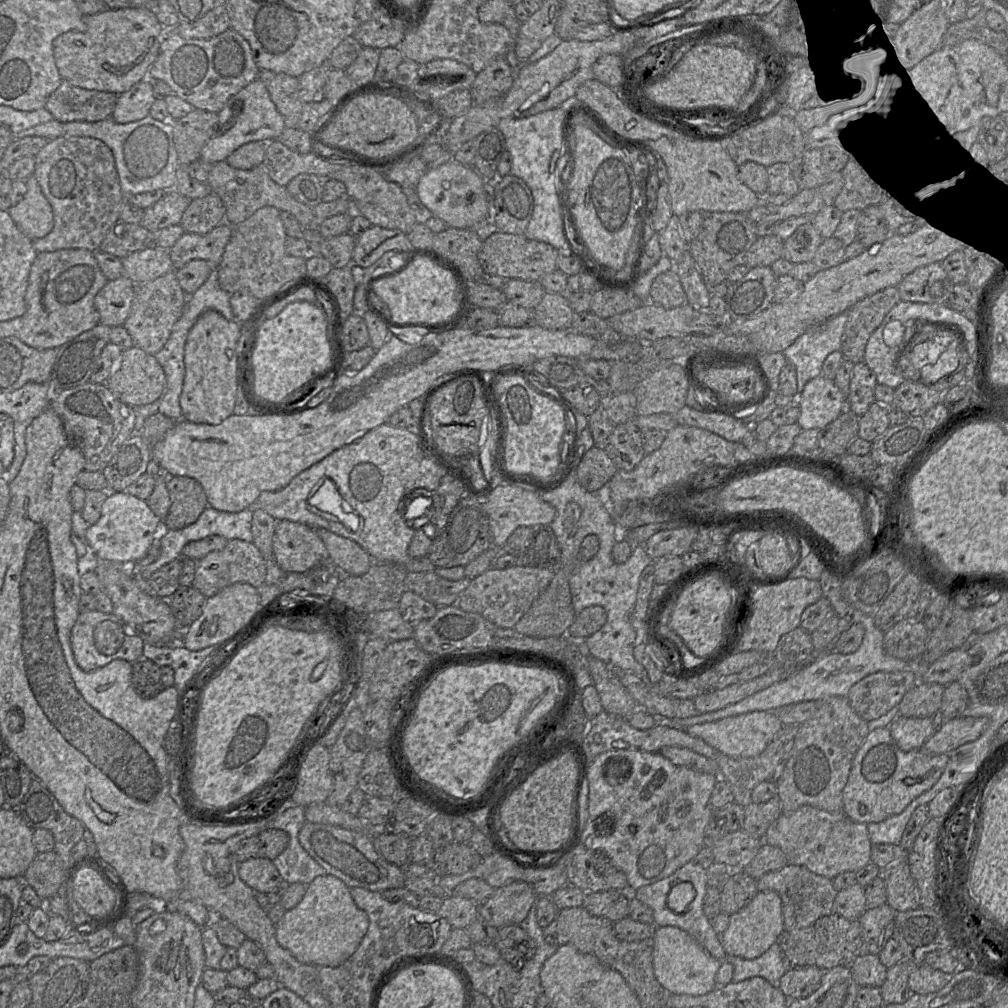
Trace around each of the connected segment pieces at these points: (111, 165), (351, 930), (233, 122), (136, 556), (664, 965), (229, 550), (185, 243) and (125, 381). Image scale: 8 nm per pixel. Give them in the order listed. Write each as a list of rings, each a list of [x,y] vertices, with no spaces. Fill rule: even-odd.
[[[90,137],[50,140],[36,155],[34,175],[54,215],[54,227],[44,238],[33,240],[38,253],[64,249],[99,250],[111,227],[120,220],[126,202],[111,149]]]
[[[325,874],[317,876],[307,885],[302,900],[292,909],[286,910],[275,924],[278,943],[298,961],[317,967],[337,967],[344,963],[358,948],[369,927],[369,917],[354,902],[350,888],[339,878]]]
[[[259,77],[233,95],[218,116],[219,131],[201,152],[201,160],[211,164],[226,161],[234,151],[247,143],[277,140],[286,129],[284,119],[272,101],[265,82]]]
[[[110,491],[102,505],[100,519],[89,526],[85,540],[90,548],[90,555],[99,561],[130,565],[146,555],[160,531],[161,520],[146,501],[125,491]]]
[[[675,926],[657,927],[655,934],[650,942],[653,953],[654,974],[659,983],[669,994],[686,994],[699,996],[705,995],[717,987],[715,978],[722,965],[722,961],[712,957],[686,931]]]
[[[230,540],[223,550],[212,551],[197,561],[192,587],[200,591],[206,598],[214,596],[235,583],[247,583],[259,589],[264,585],[266,573],[265,559],[253,543]]]
[[[227,223],[205,235],[185,232],[169,252],[174,271],[193,260],[205,260],[217,269],[233,233],[234,227]]]
[[[131,347],[123,350],[106,385],[122,403],[140,407],[160,399],[166,390],[167,380],[154,355]]]

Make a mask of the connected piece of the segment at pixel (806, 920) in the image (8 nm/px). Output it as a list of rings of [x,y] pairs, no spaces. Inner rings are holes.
[[[789,863],[758,879],[758,890],[777,891],[782,897],[785,931],[797,931],[815,923],[818,919],[834,913],[834,901],[838,890],[833,878],[821,875],[802,864]]]

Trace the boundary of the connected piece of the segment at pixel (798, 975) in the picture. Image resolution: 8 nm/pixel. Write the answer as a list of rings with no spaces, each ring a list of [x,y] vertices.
[[[816,966],[789,968],[778,987],[789,1000],[803,999],[820,987],[823,974],[824,970]]]

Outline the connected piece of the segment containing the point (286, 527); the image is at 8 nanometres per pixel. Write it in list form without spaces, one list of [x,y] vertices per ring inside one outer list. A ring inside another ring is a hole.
[[[277,522],[273,557],[285,573],[303,573],[321,561],[330,561],[328,550],[316,530],[296,522]]]

